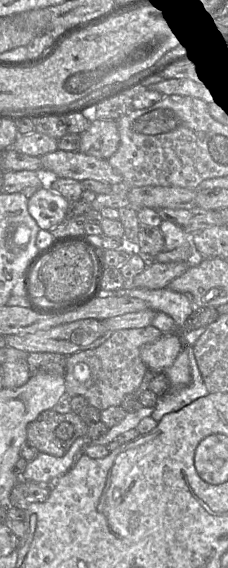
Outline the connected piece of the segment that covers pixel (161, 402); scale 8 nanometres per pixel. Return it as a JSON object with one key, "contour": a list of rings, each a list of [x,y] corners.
{"contour":[[[193,350],[190,356],[190,369],[191,382],[187,386],[169,389],[164,395],[158,397],[158,402],[151,415],[157,422],[159,422],[164,415],[178,411],[194,400],[206,396],[209,393],[202,379]]]}

